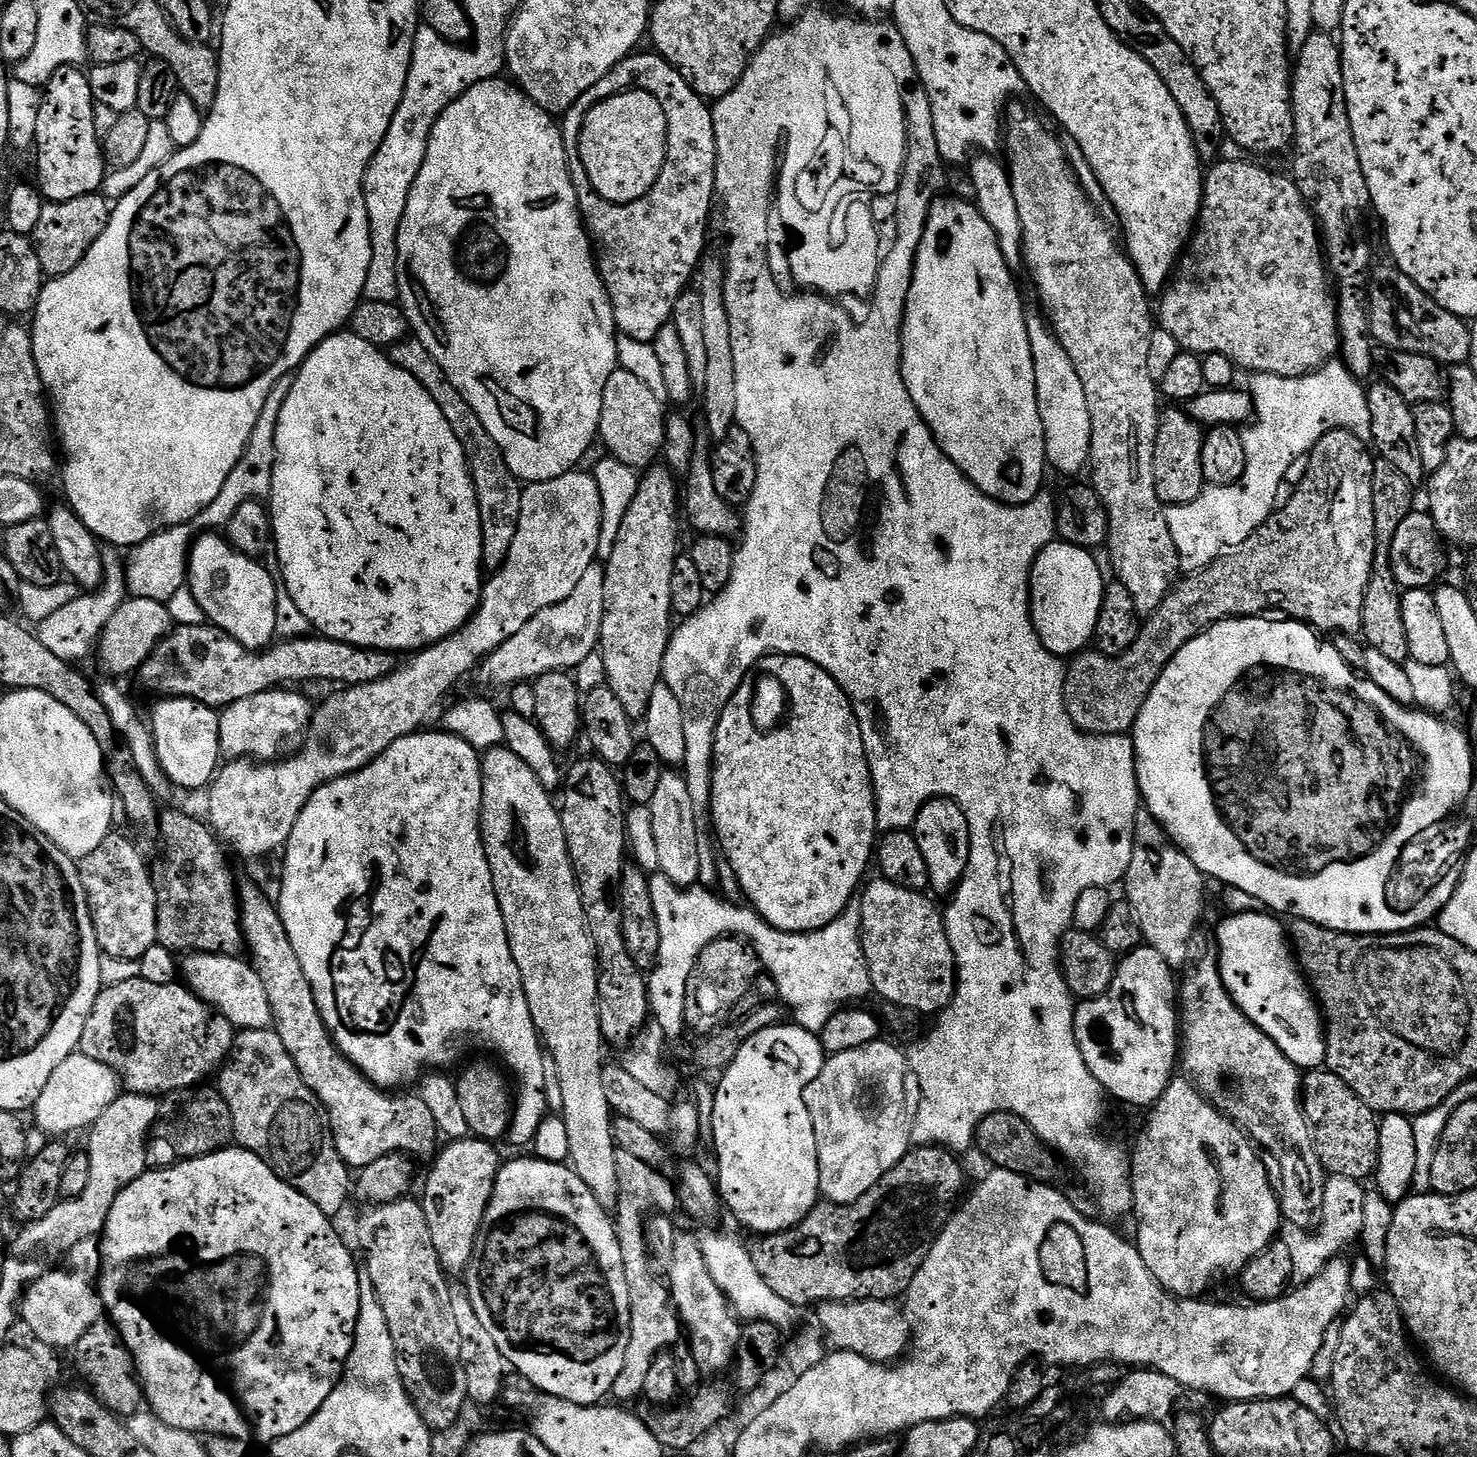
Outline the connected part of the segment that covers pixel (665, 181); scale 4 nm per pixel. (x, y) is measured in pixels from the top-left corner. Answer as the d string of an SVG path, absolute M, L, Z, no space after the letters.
M647 50L637 51L631 56L627 56L625 60L620 62L614 70L610 70L610 74L606 74L606 78L602 78L594 86L590 86L590 90L586 90L586 94L582 94L582 98L578 98L578 102L574 102L570 106L570 110L564 113L562 117L562 131L564 134L564 143L568 146L576 146L579 142L579 130L583 124L584 114L592 108L599 100L610 98L612 95L618 95L620 92L625 92L628 89L640 89L642 91L649 91L650 94L658 98L662 104L662 109L666 112L666 123L669 131L669 144L666 150L665 165L662 166L662 172L658 176L658 180L654 182L654 186L649 192L640 200L628 205L614 205L608 201L604 201L598 193L593 192L590 180L585 174L576 174L572 177L572 185L576 191L576 197L580 203L580 215L588 229L588 235L594 245L594 255L596 258L596 266L600 269L600 277L604 283L604 289L608 292L608 297L612 303L612 313L616 319L616 326L620 336L629 336L635 340L652 341L658 334L658 330L662 330L662 326L668 324L672 319L672 311L674 304L679 296L685 292L689 287L690 281L695 277L701 263L704 252L704 239L708 236L708 215L712 212L712 204L714 208L714 201L717 199L716 194L716 135L714 134L714 118L712 117L712 110L709 101L705 97L699 96L692 85L689 84L686 78L682 78L682 74L674 67L674 65L665 60L663 56L657 54L655 51Z

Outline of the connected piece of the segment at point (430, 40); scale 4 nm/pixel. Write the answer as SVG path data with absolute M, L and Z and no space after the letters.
M417 27L402 102L397 106L394 118L390 122L390 130L386 130L386 138L382 138L364 175L364 201L372 243L370 270L366 274L363 294L365 301L390 304L397 299L398 230L406 214L408 195L414 186L414 178L418 178L418 170L422 170L432 127L435 126L437 118L444 113L444 109L467 89L464 80L466 58L462 54L462 46L444 40L433 28Z

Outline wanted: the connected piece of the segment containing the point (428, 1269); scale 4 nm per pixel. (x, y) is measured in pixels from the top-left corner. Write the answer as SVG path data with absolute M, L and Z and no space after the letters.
M412 1199L364 1210L360 1216L362 1264L370 1282L374 1282L378 1302L382 1302L382 1314L386 1314L390 1338L394 1338L398 1374L408 1387L408 1397L429 1428L448 1430L469 1399L466 1372L459 1356L458 1326L448 1289L450 1280L440 1265L438 1250L434 1250L424 1205L419 1199Z

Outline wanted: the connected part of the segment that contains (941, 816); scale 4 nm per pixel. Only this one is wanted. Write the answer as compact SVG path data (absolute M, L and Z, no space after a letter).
M927 800L916 815L914 835L918 842L918 850L922 850L922 858L926 858L931 891L951 893L964 876L970 858L970 826L966 822L966 814L953 800Z

